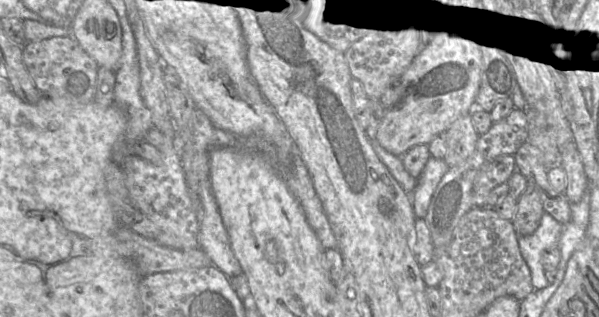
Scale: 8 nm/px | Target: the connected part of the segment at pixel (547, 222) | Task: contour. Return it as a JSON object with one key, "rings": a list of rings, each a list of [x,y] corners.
{"rings":[[[544,212],[538,228],[532,234],[518,236],[519,249],[529,267],[531,282],[535,290],[550,285],[545,277],[541,256],[545,250],[558,247],[562,226],[550,214]]]}

